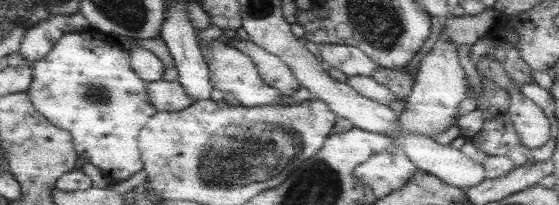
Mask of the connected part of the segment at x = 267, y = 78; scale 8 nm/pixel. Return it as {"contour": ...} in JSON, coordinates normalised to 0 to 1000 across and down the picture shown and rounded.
{"contour":[[[419,180],[408,220],[444,268],[472,405],[496,434],[506,468],[522,468],[537,429],[531,376],[526,376],[515,317],[456,220],[453,200]]]}

